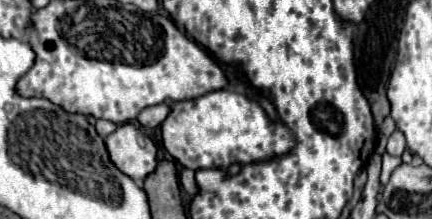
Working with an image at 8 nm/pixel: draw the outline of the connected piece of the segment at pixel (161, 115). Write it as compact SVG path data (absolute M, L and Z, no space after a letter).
M155 104L155 106L141 110L137 120L145 128L157 128L167 118L167 112L169 112L169 104Z

